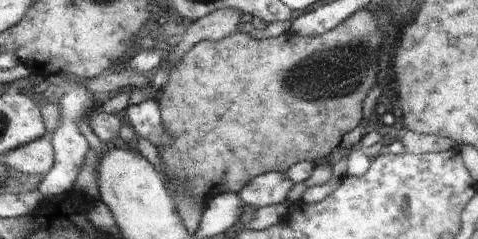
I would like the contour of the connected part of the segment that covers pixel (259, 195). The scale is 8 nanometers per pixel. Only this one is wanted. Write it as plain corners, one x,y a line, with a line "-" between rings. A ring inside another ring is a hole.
269,171
256,176
240,193
244,204
251,204
258,209
264,206
281,204
287,199
287,192
291,191
295,183
279,171

